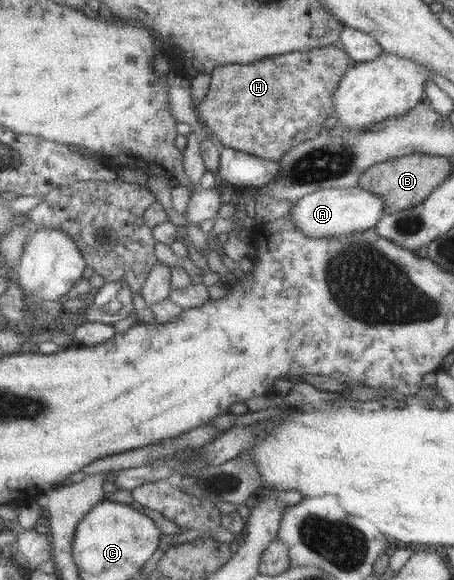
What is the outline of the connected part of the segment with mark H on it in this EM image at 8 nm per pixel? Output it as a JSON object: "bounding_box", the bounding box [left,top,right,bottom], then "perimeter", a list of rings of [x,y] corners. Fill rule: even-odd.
{"bounding_box":[195,45,351,161],"perimeter":[[[333,45],[313,48],[305,52],[293,51],[283,55],[269,55],[267,58],[259,59],[257,62],[253,63],[231,63],[228,66],[215,67],[215,70],[209,74],[211,85],[208,87],[207,94],[202,102],[197,104],[197,109],[195,110],[198,122],[203,125],[208,136],[218,139],[222,146],[234,149],[238,152],[253,155],[261,159],[278,161],[278,159],[281,159],[281,156],[294,145],[308,139],[313,139],[322,131],[325,119],[333,115],[333,93],[335,93],[337,83],[339,83],[339,81],[343,78],[345,71],[347,71],[351,64],[351,60],[347,57],[347,55],[345,55],[341,47]]]}

